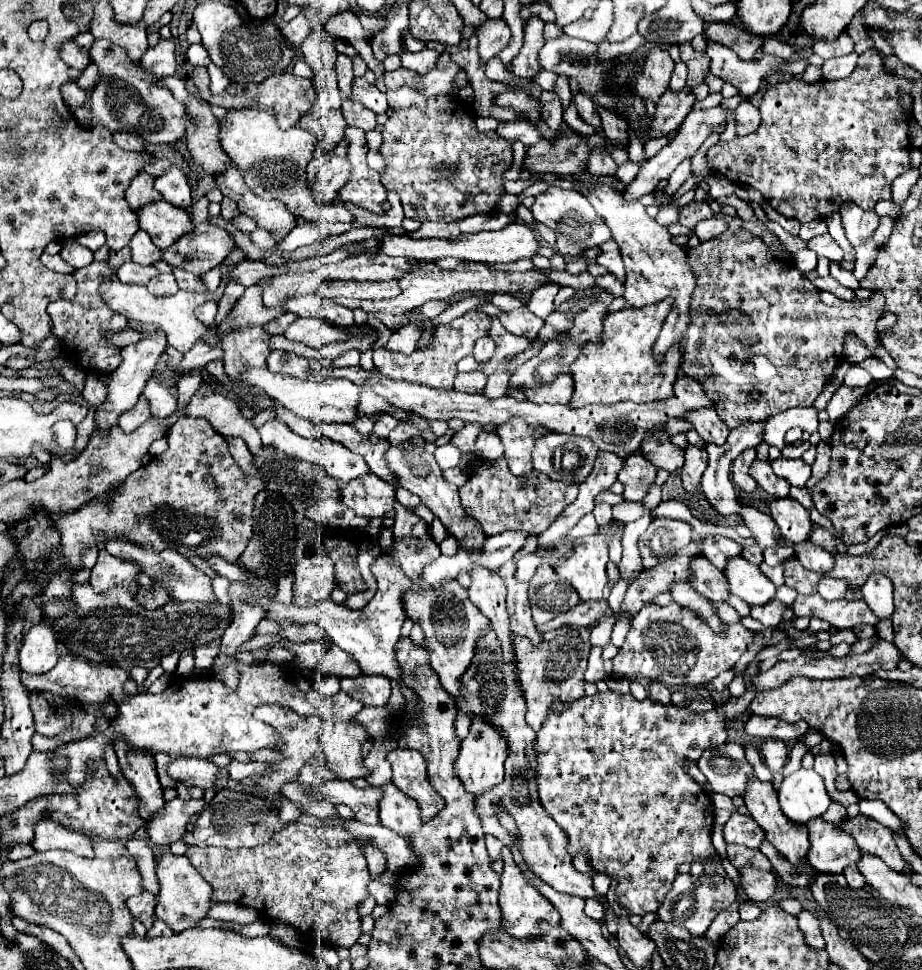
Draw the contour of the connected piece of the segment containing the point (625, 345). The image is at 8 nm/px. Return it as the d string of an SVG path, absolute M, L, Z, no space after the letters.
M665 298L659 304L611 312L605 318L605 344L601 346L601 352L597 352L597 348L585 348L577 358L577 364L573 364L575 394L569 406L581 408L587 404L617 404L627 400L641 404L673 396L673 382L679 374L683 356L681 344L673 344L665 354L665 376L659 374L659 366L653 358L653 344L661 332L665 316L671 312L671 306L673 300Z

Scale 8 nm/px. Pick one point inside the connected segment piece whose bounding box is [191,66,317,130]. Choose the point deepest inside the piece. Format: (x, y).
(287, 97)

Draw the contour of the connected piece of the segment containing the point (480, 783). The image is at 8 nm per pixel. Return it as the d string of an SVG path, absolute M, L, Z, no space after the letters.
M473 714L469 736L461 742L459 758L455 760L457 776L461 778L465 788L473 794L481 794L481 792L493 788L493 784L499 784L501 776L503 776L505 758L507 758L507 738L495 726L491 726L491 722L485 716Z

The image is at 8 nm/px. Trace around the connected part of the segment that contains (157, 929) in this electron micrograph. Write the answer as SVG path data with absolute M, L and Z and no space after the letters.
M155 920L155 924L151 926L151 930L147 930L149 938L159 938L159 936L171 936L173 930L163 922L163 920Z

